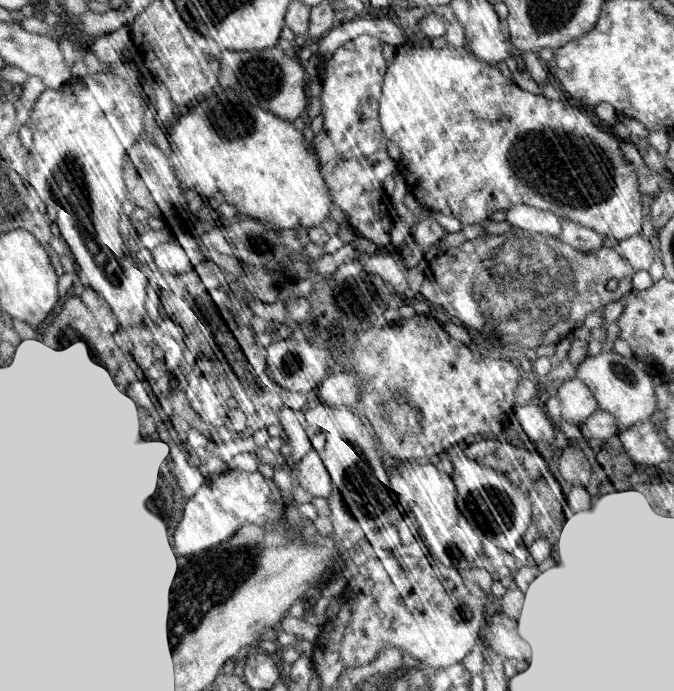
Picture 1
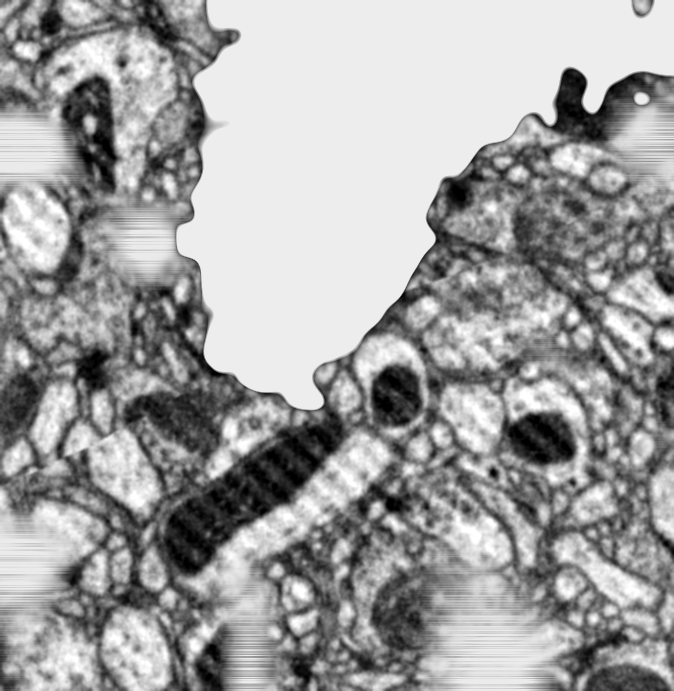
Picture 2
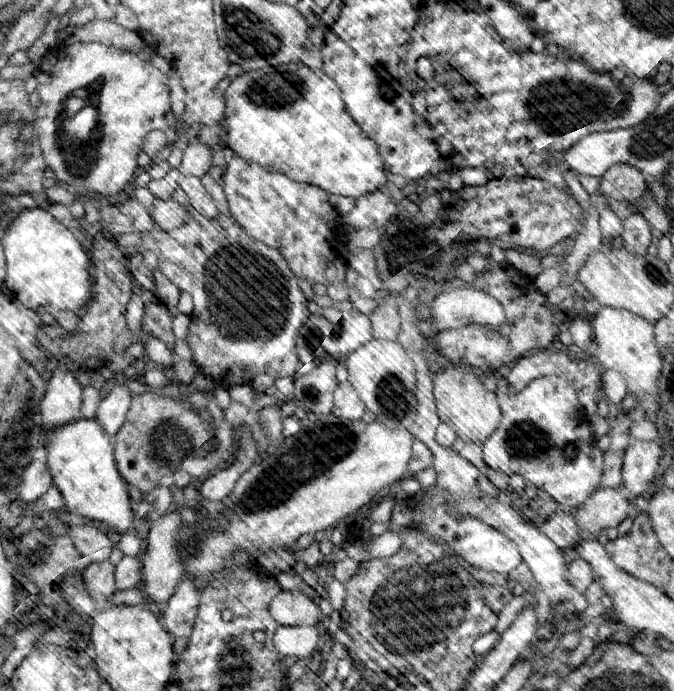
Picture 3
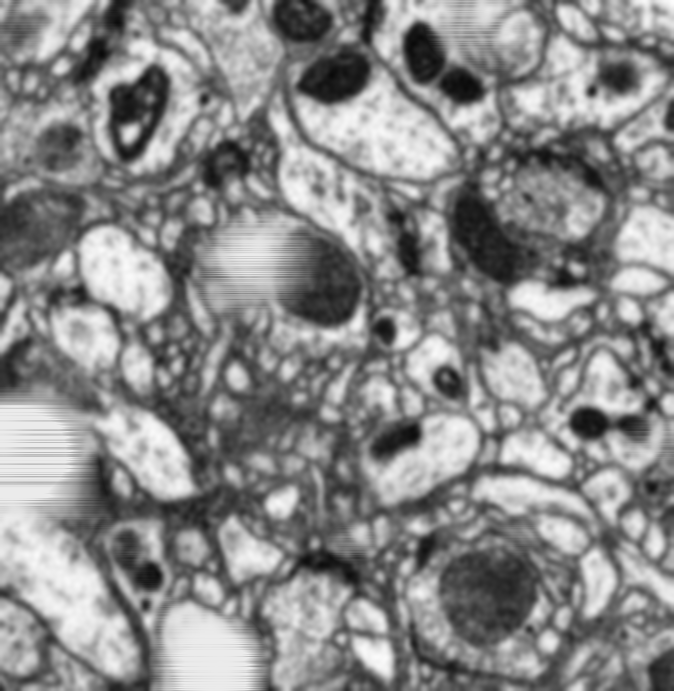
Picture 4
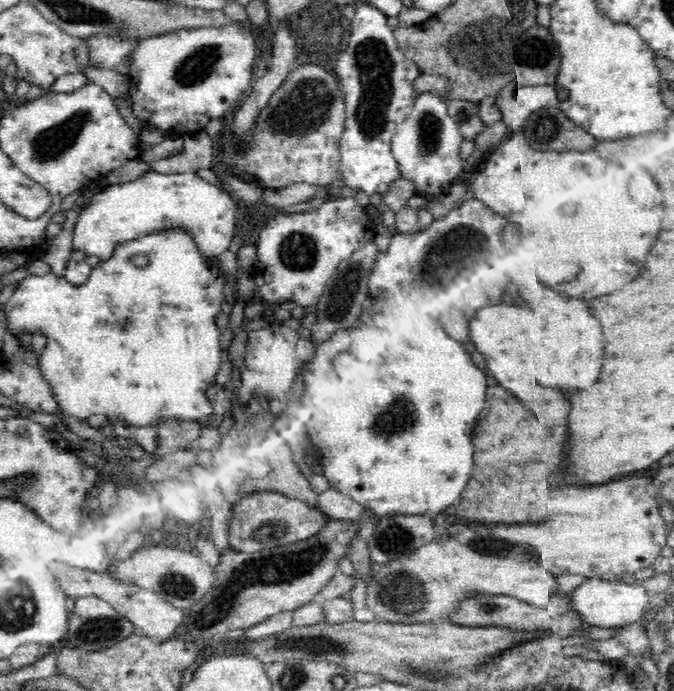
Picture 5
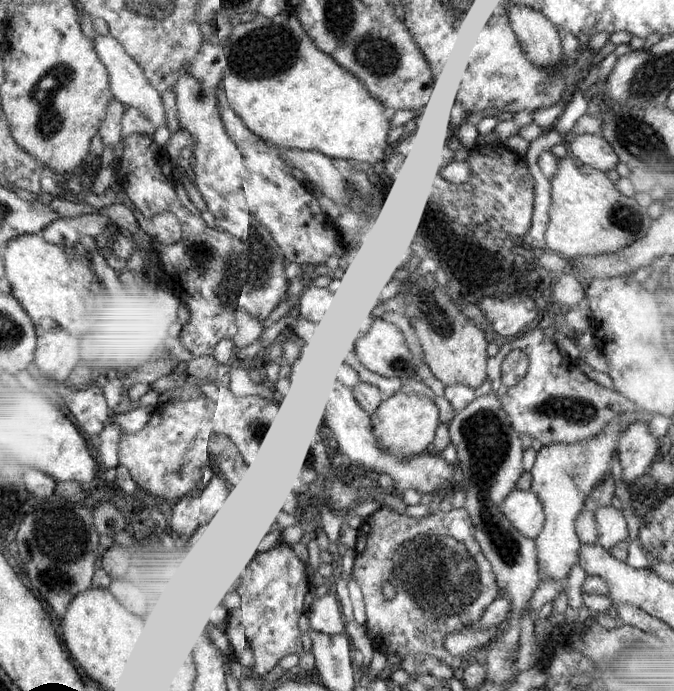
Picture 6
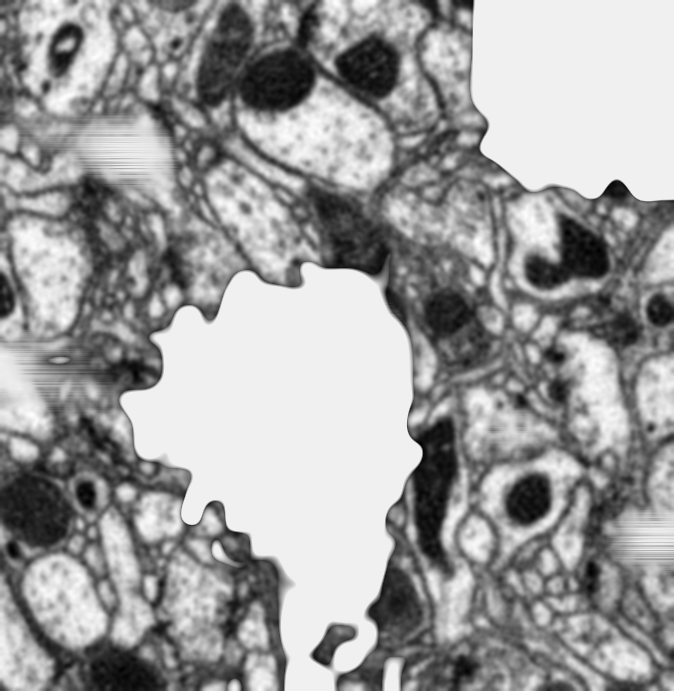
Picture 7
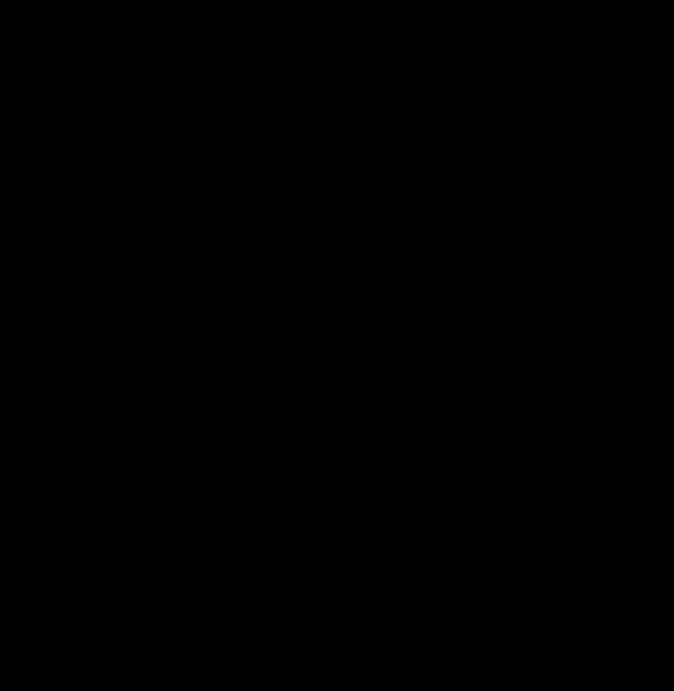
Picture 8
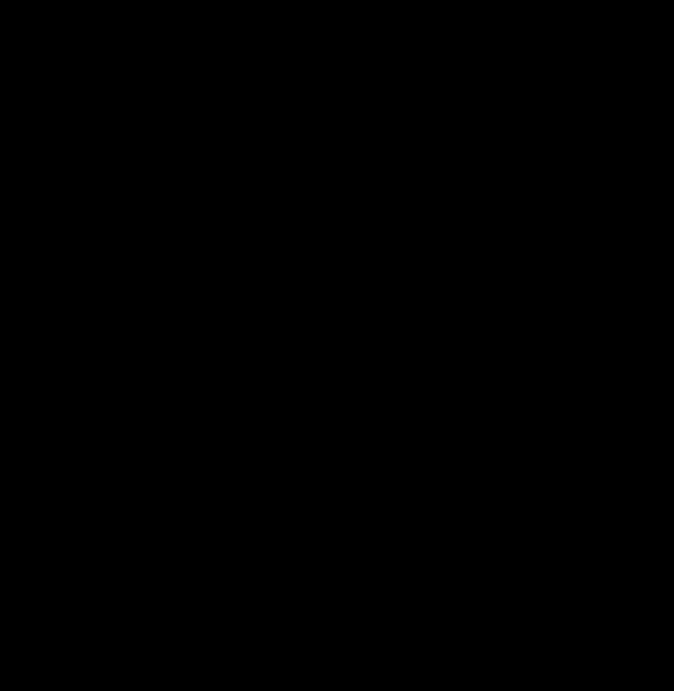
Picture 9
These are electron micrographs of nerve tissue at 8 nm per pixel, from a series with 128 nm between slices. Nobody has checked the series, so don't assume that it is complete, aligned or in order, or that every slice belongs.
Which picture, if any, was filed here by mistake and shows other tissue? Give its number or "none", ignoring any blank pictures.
5

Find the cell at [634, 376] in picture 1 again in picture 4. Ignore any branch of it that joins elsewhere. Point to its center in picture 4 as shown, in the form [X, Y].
[654, 238]

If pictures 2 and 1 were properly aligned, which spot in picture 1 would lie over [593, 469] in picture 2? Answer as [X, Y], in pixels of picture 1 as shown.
[536, 546]

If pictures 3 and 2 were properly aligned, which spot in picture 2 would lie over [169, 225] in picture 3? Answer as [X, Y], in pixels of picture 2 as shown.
[173, 208]

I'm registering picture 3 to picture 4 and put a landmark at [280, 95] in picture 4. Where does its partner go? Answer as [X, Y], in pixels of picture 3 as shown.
[229, 106]

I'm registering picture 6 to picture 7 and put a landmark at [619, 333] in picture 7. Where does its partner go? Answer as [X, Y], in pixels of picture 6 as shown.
[658, 287]

